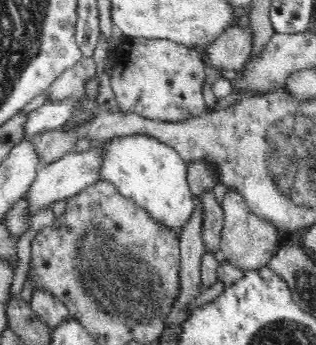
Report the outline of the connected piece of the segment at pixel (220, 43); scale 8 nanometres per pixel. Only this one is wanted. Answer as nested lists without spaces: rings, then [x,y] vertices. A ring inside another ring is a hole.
[[[248,25],[242,28],[240,26],[230,26],[224,33],[221,33],[211,44],[205,49],[208,55],[211,67],[214,69],[233,69],[238,71],[243,69],[246,61],[249,59],[249,53],[252,49],[252,30]]]

